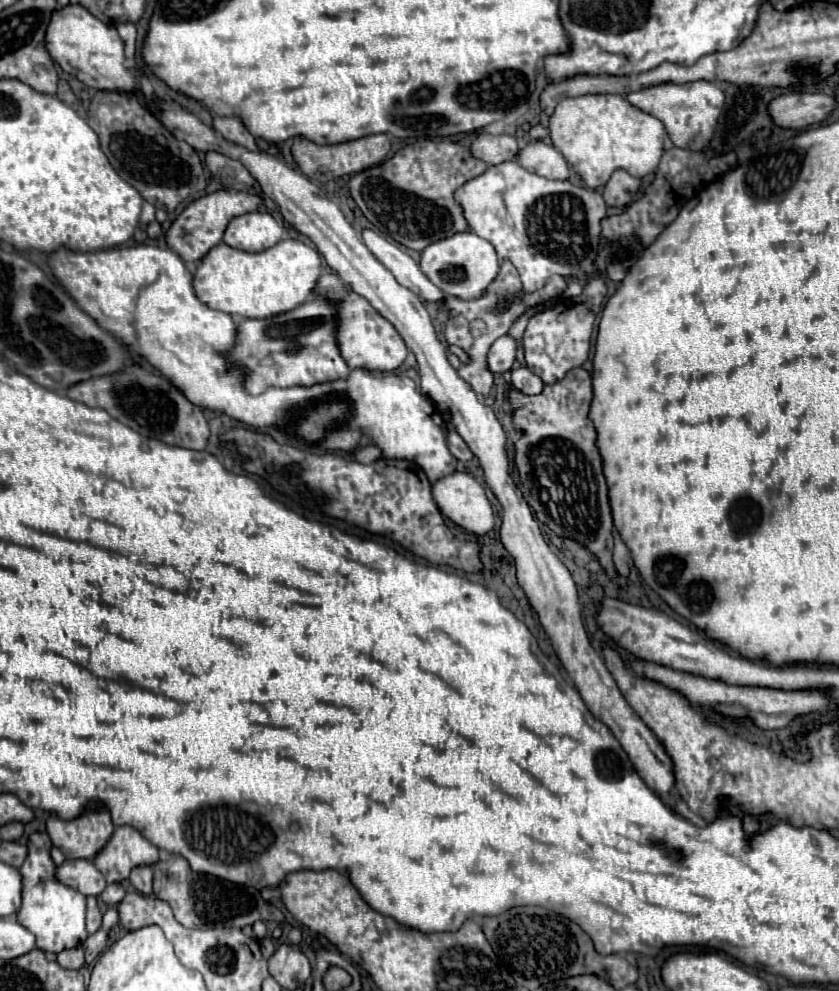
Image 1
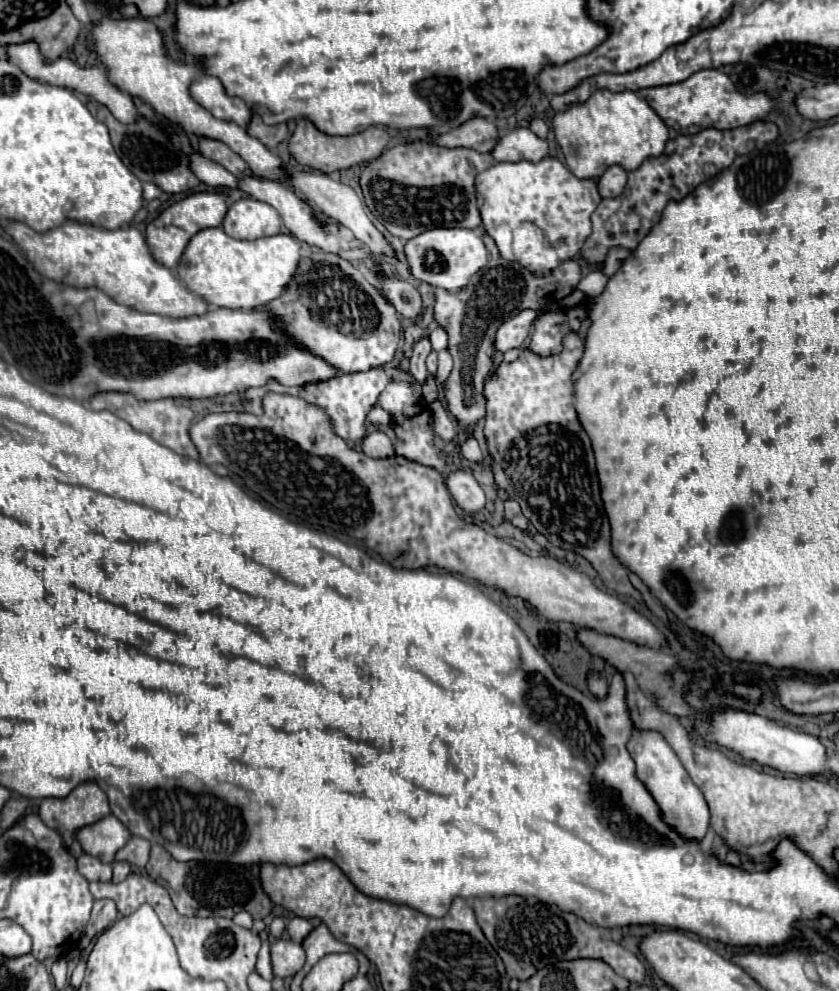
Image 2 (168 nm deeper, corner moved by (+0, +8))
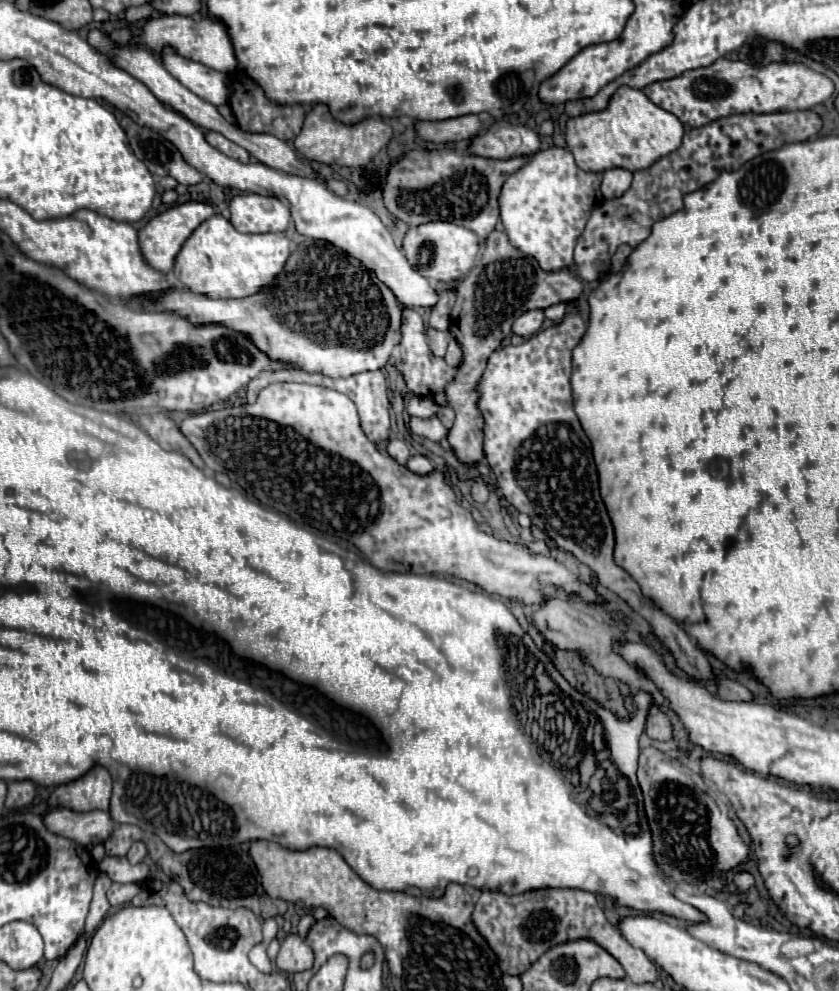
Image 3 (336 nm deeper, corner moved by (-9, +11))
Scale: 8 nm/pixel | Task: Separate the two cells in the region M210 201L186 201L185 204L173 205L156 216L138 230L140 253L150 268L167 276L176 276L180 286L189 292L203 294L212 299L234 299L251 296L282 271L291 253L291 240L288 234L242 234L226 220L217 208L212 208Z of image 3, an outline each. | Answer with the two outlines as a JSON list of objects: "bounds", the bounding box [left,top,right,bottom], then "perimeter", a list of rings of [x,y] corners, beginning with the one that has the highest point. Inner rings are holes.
[{"bounds":[138,201,217,276],"perimeter":[[[186,201],[185,204],[173,205],[167,208],[165,212],[158,213],[156,216],[138,230],[138,245],[140,253],[144,257],[146,264],[150,268],[157,270],[167,276],[172,275],[174,268],[174,260],[176,254],[180,252],[182,244],[190,237],[190,234],[204,222],[210,218],[217,208],[212,208],[210,201]]]},{"bounds":[172,211,291,299],"perimeter":[[[220,211],[204,220],[176,254],[172,276],[189,292],[212,299],[251,296],[282,271],[291,253],[288,234],[242,234]]]}]

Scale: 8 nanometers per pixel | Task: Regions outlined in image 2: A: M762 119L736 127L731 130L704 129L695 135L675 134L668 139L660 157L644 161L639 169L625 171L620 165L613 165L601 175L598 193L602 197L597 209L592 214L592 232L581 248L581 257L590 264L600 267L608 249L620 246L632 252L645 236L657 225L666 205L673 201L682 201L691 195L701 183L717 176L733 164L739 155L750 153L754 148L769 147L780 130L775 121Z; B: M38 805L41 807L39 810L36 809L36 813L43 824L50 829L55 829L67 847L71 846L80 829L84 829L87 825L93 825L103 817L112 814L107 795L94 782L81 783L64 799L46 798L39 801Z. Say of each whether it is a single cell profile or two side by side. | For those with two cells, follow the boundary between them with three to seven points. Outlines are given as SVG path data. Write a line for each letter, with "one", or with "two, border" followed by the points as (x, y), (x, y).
A: two, border (628, 172), (623, 190), (614, 197), (602, 198)
B: one

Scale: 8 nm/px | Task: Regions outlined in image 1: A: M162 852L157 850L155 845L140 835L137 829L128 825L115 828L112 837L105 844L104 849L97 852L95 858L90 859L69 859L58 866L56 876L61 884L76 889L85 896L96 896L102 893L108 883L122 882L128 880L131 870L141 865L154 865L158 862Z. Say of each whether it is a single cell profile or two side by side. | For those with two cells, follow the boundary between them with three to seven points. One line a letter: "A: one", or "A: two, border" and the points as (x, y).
A: two, border (92, 859), (92, 863), (104, 876), (107, 883)

